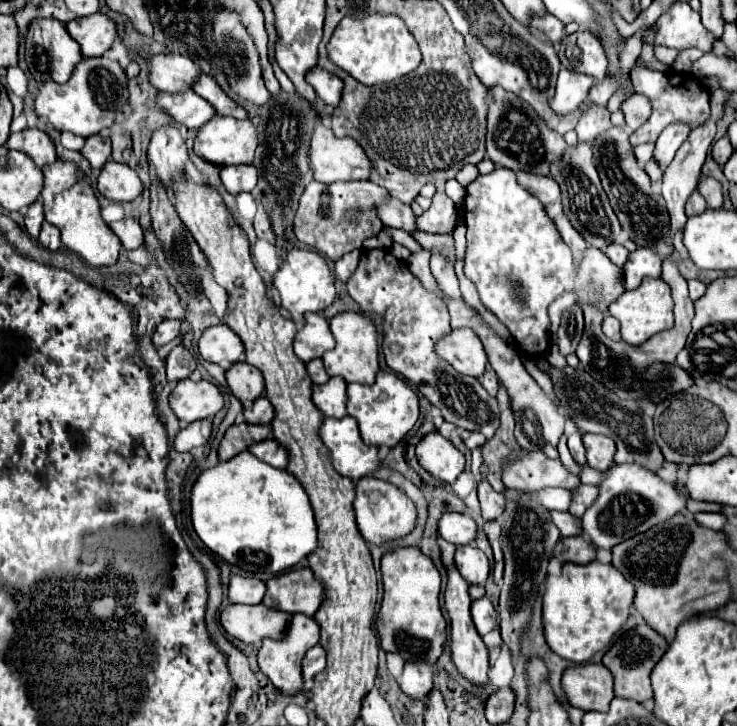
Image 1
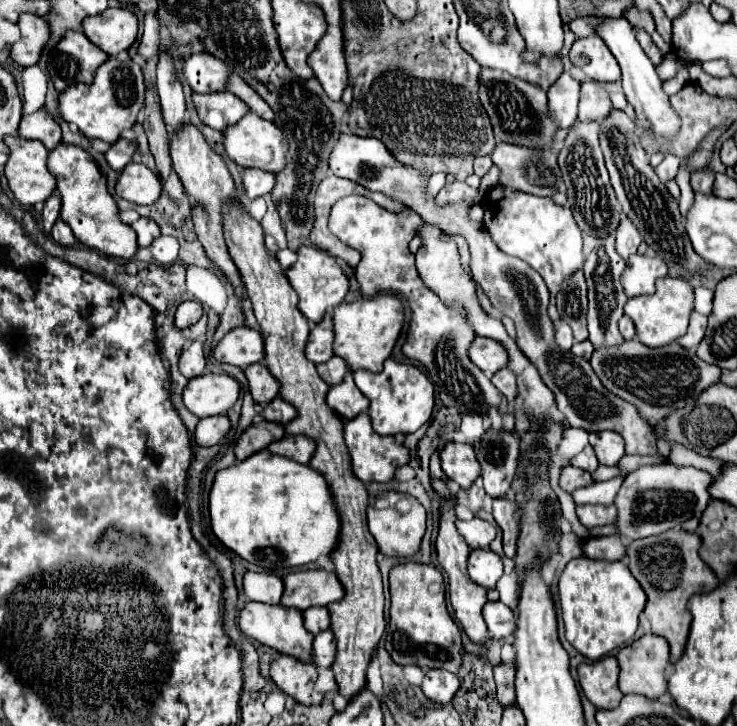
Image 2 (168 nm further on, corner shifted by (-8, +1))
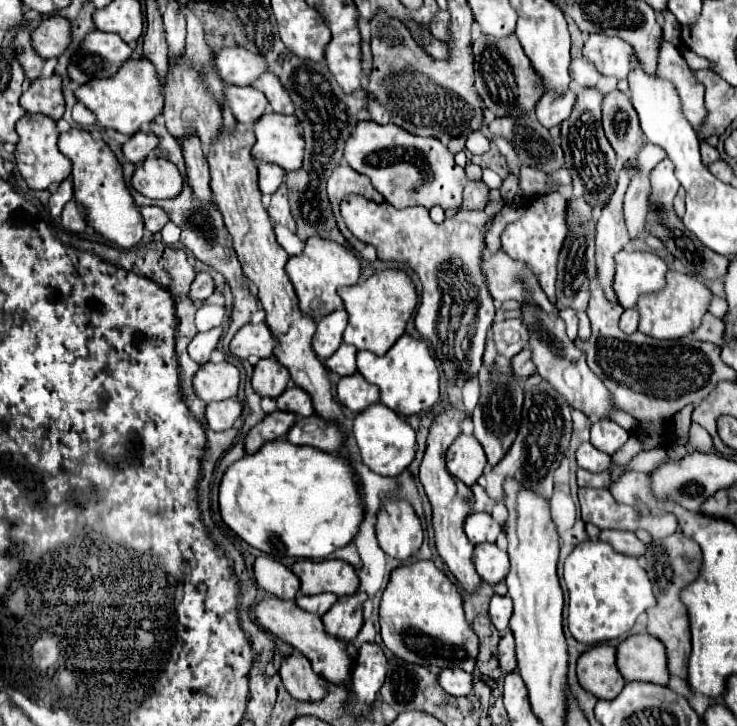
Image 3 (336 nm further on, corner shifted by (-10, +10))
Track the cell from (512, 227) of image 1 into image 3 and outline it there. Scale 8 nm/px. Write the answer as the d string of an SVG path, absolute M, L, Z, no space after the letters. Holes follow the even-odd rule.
M552 192L552 194L544 194L544 196L536 196L532 200L528 200L528 204L524 206L524 212L518 220L510 222L506 226L506 230L502 232L502 248L518 258L524 260L532 266L532 270L538 274L540 282L544 284L542 290L548 294L548 300L554 304L556 302L556 294L554 294L554 282L556 282L556 264L558 264L558 254L562 250L562 244L570 232L570 226L566 222L566 206L568 200L564 194L560 192Z

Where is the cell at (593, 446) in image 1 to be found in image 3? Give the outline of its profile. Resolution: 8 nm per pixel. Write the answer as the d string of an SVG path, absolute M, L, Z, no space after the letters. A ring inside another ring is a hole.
M598 420L592 424L592 430L590 430L590 442L594 444L594 448L610 456L618 452L626 444L628 438L630 434L612 420Z

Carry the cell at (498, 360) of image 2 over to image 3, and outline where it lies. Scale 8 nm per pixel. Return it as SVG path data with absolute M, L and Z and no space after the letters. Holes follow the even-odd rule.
M502 320L502 322L494 322L490 336L496 344L498 354L512 358L516 356L524 346L526 346L526 328L520 320Z

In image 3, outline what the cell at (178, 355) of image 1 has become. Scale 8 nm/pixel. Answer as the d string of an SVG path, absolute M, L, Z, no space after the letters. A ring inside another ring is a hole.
M212 328L208 332L200 332L192 338L192 342L188 344L188 354L194 362L198 362L200 366L208 362L210 358L210 352L216 348L218 340L220 340L220 334L222 334L222 328Z

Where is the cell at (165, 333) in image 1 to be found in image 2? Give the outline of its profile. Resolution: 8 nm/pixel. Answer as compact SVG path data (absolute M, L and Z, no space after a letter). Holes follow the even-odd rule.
M184 301L184 303L178 305L176 325L178 325L180 329L186 329L186 327L194 325L194 323L202 317L202 313L204 313L204 309L202 309L200 303L196 303L196 301Z

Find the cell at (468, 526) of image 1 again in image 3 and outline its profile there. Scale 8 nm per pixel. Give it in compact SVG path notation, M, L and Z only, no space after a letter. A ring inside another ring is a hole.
M472 512L464 522L464 532L472 544L496 542L500 530L500 524L488 512Z

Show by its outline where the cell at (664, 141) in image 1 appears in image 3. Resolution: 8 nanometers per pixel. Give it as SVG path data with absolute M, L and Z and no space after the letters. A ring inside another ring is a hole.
M664 158L652 172L650 172L650 182L652 182L652 194L650 200L658 200L666 204L666 208L672 206L672 198L676 196L680 182L674 174L674 162L670 158Z

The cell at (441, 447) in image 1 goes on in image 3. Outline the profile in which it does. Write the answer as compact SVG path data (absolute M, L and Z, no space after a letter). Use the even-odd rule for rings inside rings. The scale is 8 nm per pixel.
M460 434L446 452L446 464L452 476L472 486L486 466L486 454L474 436Z

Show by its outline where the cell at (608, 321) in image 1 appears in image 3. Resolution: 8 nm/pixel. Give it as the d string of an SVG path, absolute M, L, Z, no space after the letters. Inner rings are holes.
M628 308L622 312L620 316L620 328L626 334L634 334L638 330L638 310L636 308Z

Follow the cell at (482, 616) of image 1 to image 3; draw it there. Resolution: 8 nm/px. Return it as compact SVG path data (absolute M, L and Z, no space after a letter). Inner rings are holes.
M494 594L490 600L490 620L498 630L506 630L512 618L512 600L508 596Z

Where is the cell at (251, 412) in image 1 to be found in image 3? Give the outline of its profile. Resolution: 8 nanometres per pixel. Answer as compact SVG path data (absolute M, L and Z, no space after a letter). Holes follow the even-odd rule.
M288 386L278 398L276 398L276 404L278 404L278 410L284 410L284 412L292 412L292 414L300 414L300 416L310 416L314 414L314 408L312 408L312 400L310 396L296 388L296 386Z

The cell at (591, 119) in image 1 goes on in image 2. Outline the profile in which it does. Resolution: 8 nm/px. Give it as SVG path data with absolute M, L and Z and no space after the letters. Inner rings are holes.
M584 79L582 87L580 87L578 119L580 121L604 121L604 117L608 117L610 111L612 111L612 103L610 103L608 93L604 91L602 83Z

